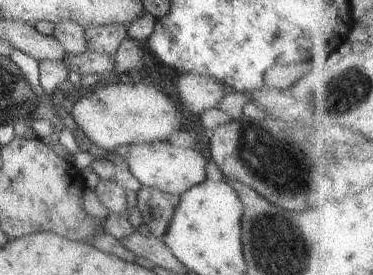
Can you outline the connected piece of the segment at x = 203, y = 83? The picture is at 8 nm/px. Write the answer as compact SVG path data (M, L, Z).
M194 74L177 75L175 90L180 103L193 114L215 108L227 91L220 82Z

